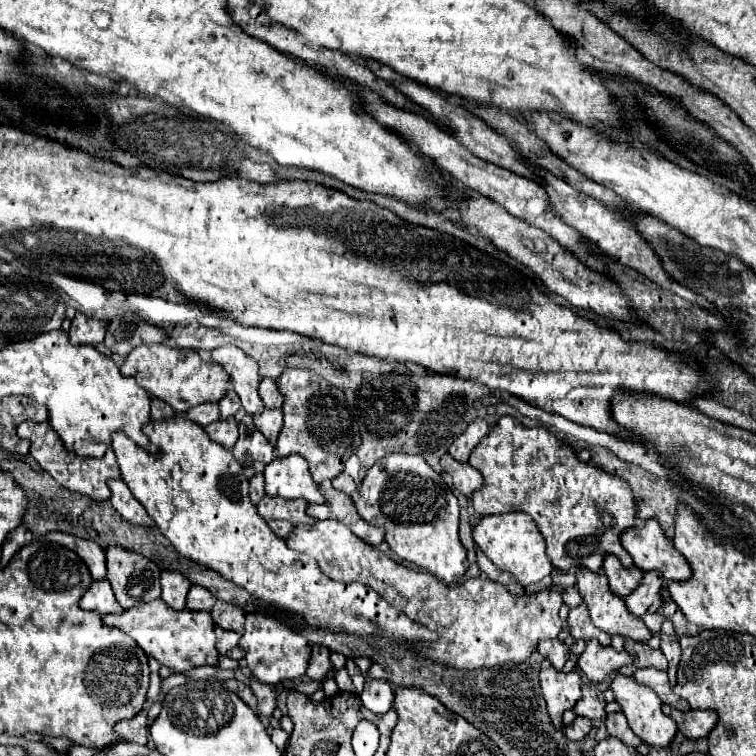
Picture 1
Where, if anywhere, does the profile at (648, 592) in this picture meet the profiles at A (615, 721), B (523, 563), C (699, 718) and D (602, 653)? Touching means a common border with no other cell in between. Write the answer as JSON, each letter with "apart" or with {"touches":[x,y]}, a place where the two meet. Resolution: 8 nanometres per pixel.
{"A":"apart","B":"apart","C":"apart","D":"apart"}

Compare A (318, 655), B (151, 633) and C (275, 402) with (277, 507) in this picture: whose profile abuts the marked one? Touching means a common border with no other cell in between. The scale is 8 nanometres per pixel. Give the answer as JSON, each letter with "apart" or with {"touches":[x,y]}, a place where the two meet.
{"A":"apart","B":"apart","C":"apart"}

